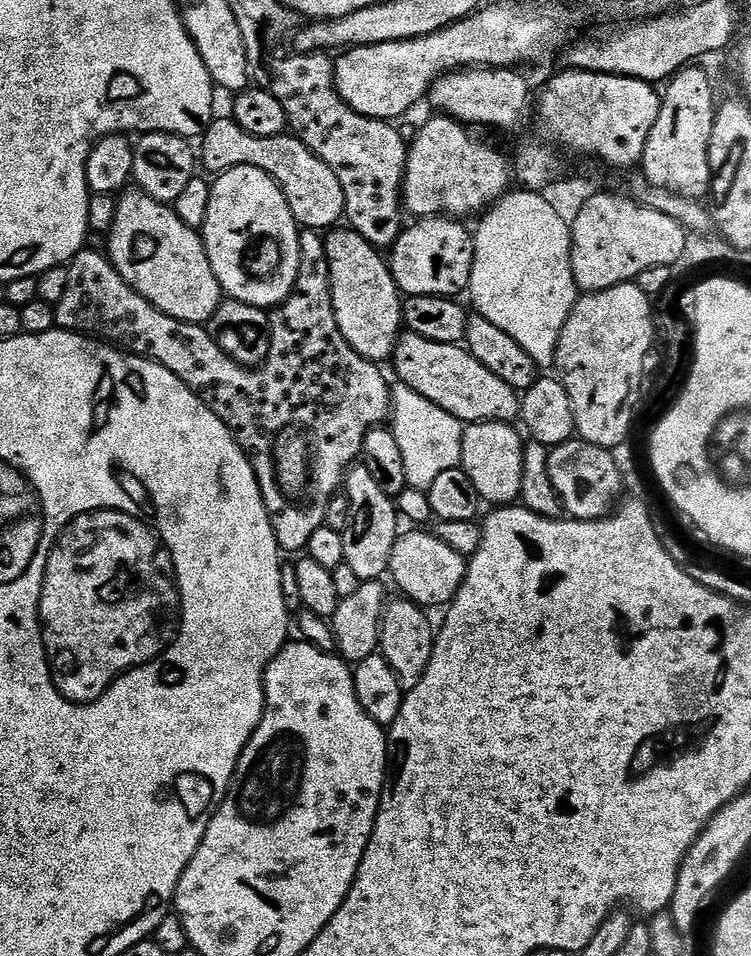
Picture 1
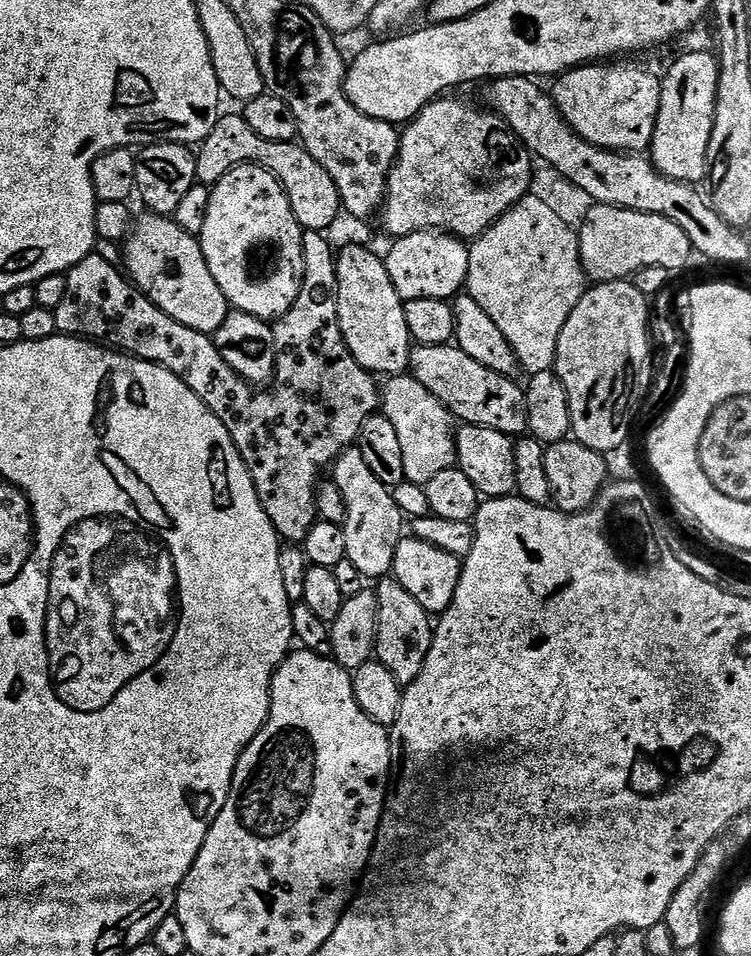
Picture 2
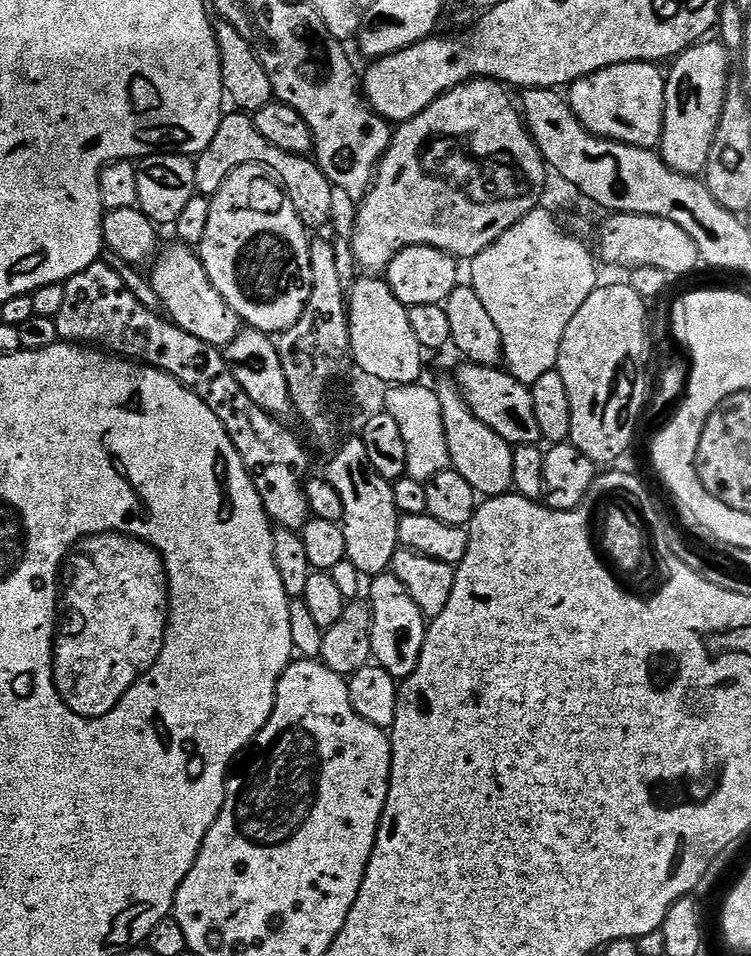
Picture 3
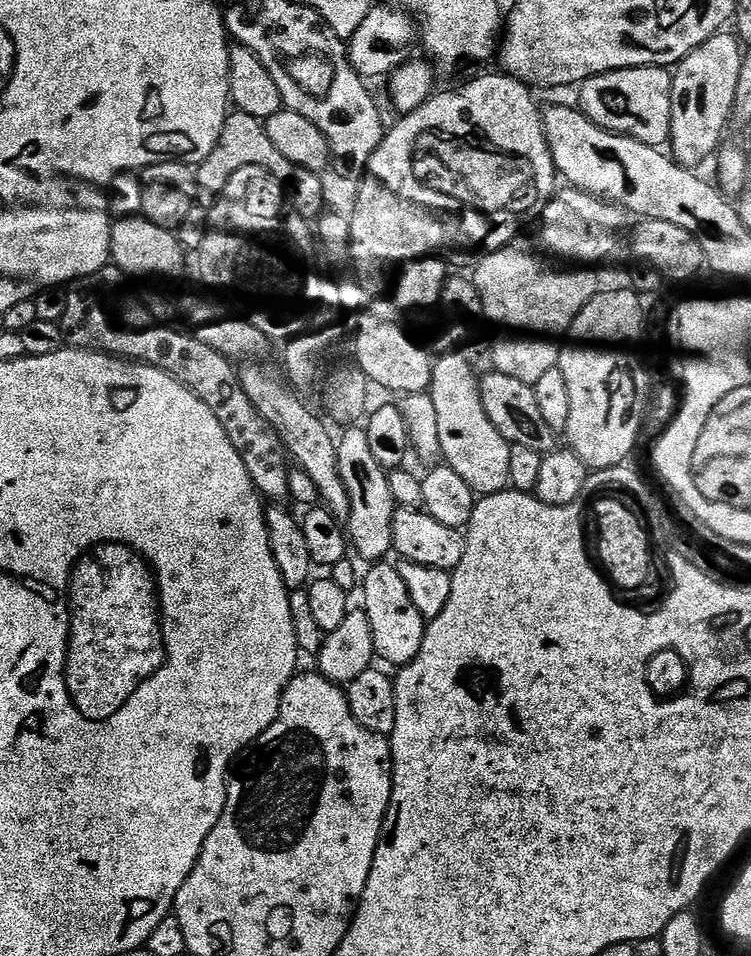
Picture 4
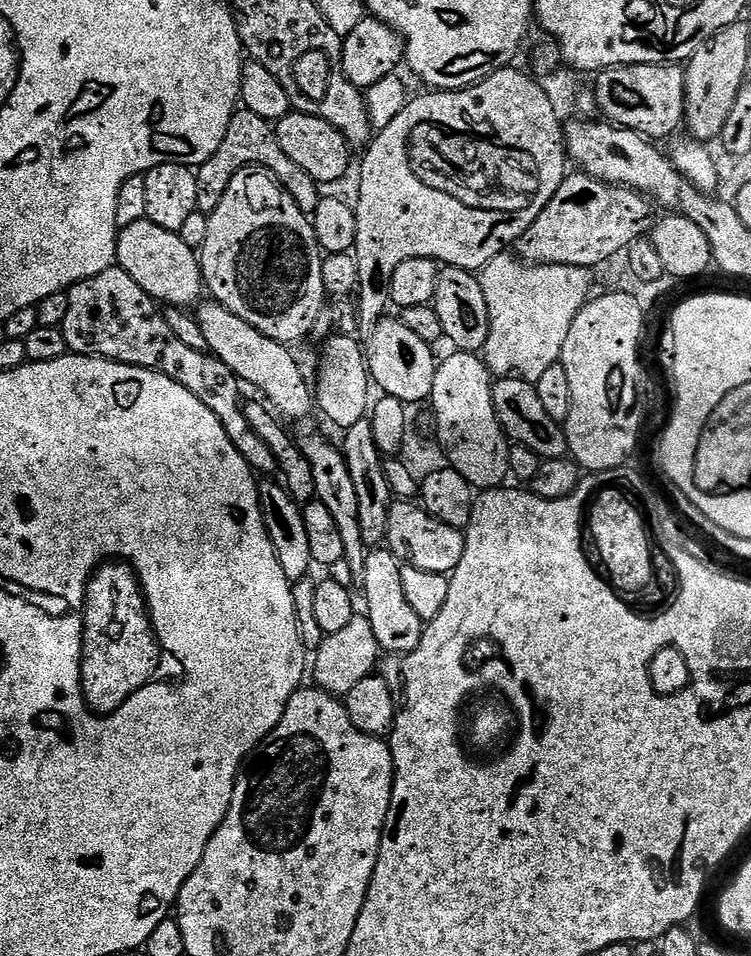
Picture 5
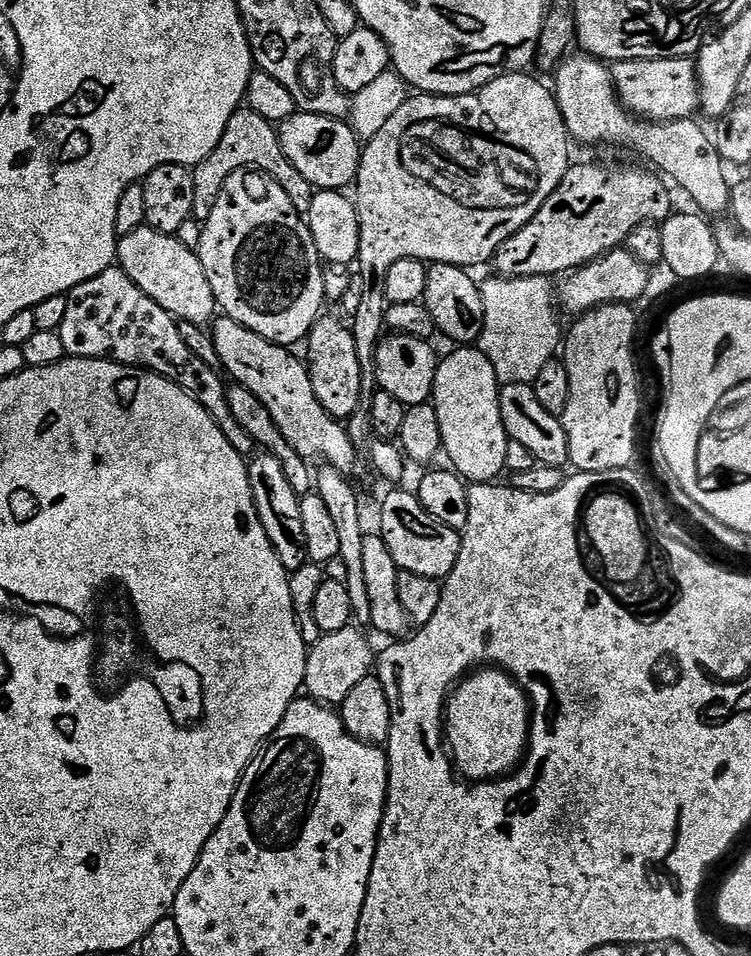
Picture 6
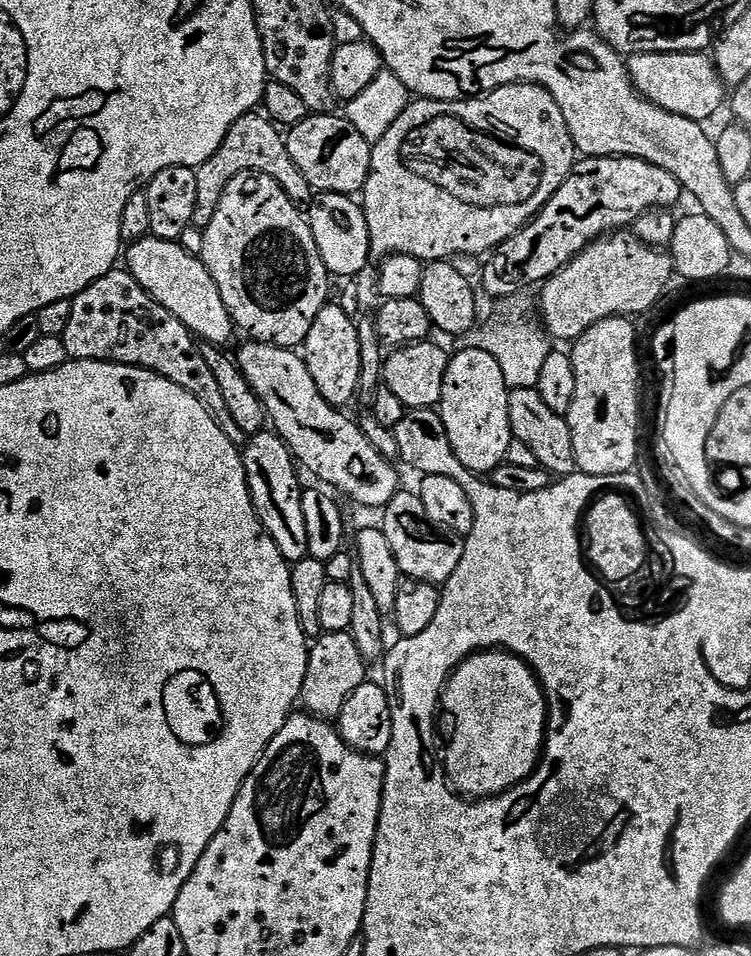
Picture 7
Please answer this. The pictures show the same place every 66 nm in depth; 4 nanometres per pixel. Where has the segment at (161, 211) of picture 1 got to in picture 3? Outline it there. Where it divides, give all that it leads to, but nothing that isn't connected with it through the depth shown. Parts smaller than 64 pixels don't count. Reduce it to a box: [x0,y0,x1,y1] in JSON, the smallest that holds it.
[150,242,242,349]

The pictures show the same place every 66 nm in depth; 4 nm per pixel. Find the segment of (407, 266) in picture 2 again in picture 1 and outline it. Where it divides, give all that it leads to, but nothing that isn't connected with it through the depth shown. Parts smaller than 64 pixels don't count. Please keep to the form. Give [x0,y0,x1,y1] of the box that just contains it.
[390,218,474,297]

